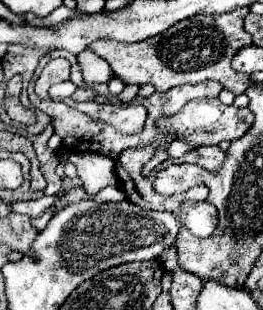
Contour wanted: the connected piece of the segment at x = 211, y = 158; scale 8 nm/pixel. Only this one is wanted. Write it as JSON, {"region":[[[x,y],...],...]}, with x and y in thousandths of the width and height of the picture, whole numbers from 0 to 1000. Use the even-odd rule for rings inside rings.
{"region":[[[825,468],[749,474],[741,487],[719,487],[711,500],[696,500],[688,513],[658,513],[658,526],[734,526],[802,558],[825,558],[848,539],[848,519],[856,519],[856,494]]]}

